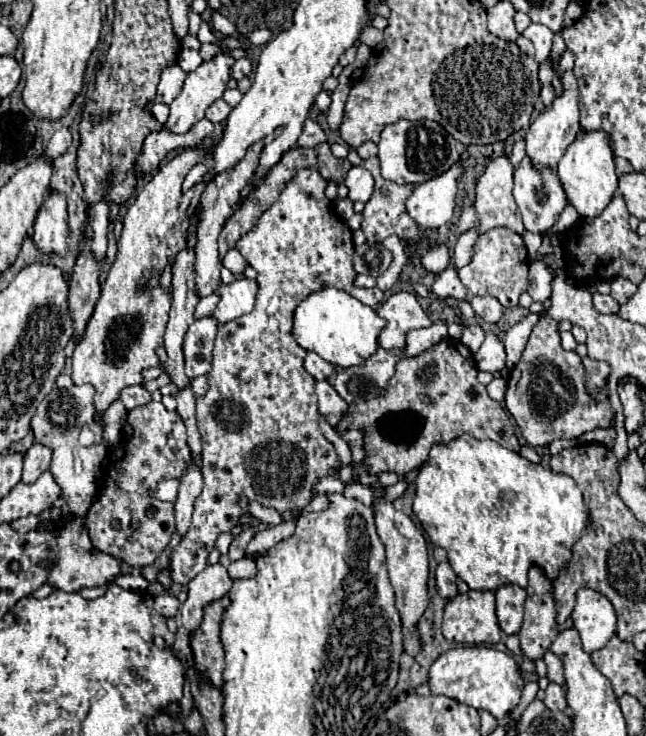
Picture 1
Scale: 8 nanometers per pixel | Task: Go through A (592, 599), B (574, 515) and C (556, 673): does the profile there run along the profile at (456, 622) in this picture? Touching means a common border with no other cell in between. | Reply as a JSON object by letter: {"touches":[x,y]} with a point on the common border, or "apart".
{"A":"apart","B":{"touches":[483,590]},"C":"apart"}

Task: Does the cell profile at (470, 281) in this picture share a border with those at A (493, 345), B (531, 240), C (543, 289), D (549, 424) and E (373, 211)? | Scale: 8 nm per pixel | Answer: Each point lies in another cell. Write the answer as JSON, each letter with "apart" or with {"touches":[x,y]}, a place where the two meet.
{"A":"apart","B":{"touches":[525,247]},"C":{"touches":[527,277]},"D":"apart","E":"apart"}

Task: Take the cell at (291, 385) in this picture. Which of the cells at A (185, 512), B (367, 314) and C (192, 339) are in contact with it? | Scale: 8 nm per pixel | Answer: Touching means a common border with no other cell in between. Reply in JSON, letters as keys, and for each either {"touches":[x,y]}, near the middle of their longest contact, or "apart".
{"A":{"touches":[194,504]},"B":{"touches":[320,290]},"C":{"touches":[212,350]}}

